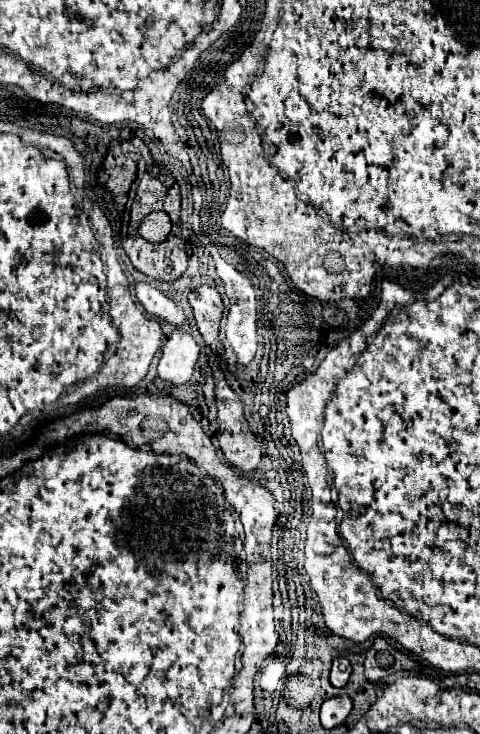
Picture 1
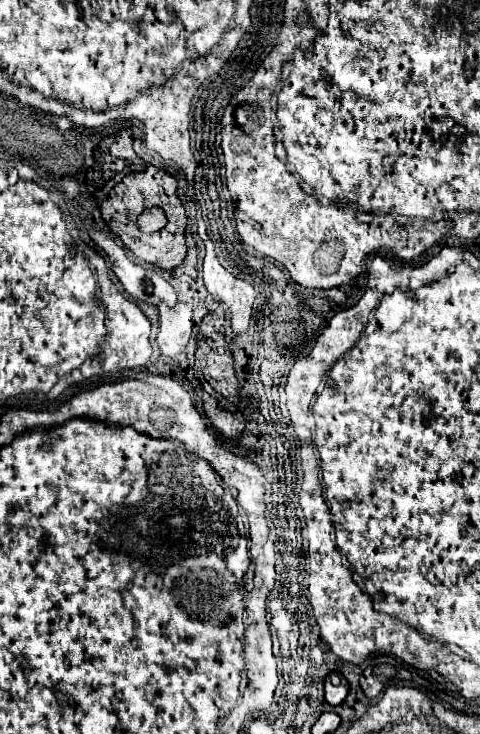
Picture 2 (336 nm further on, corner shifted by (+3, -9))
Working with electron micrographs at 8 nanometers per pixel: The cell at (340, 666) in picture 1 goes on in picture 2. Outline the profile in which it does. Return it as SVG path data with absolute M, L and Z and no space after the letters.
M339 671L329 673L325 679L325 701L329 705L339 705L347 697L347 693L349 693L347 679Z

